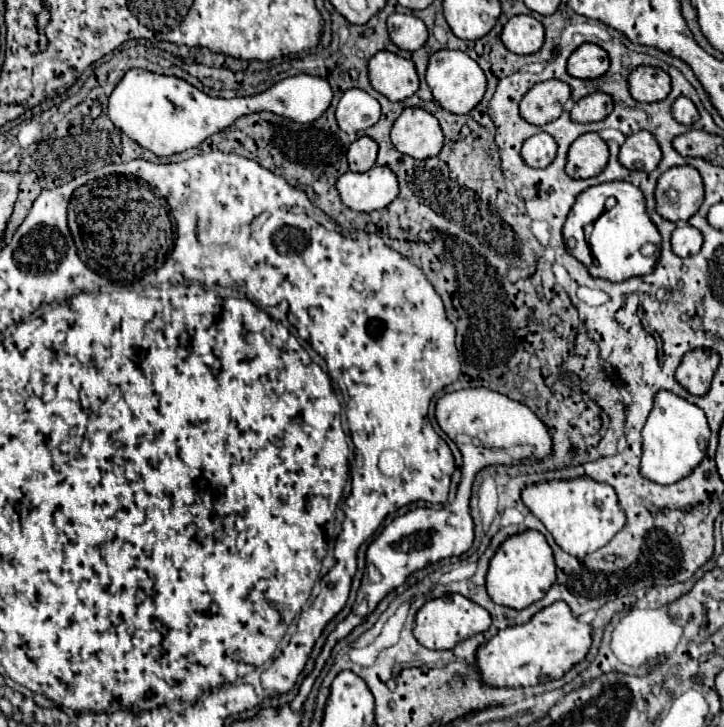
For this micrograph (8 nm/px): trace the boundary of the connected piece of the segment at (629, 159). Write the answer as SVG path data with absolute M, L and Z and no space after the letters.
M650 131L632 133L620 147L620 163L626 169L648 173L658 167L660 159L662 159L660 145Z

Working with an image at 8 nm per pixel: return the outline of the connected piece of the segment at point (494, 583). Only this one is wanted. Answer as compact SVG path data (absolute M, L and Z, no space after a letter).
M526 531L506 539L500 545L500 549L490 561L490 569L486 575L486 589L494 603L520 611L540 601L554 581L556 581L556 565L550 545L546 543L542 533Z

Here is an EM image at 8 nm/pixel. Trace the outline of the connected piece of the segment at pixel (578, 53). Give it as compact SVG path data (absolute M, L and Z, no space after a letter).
M594 43L580 45L568 59L568 73L580 79L602 77L608 71L608 67L610 67L608 53Z

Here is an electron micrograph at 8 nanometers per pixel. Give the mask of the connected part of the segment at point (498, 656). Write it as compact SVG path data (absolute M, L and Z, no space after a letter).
M556 601L538 611L528 623L506 627L476 653L478 669L486 685L530 687L564 677L574 665L586 659L592 645L592 625L580 623L568 603Z

